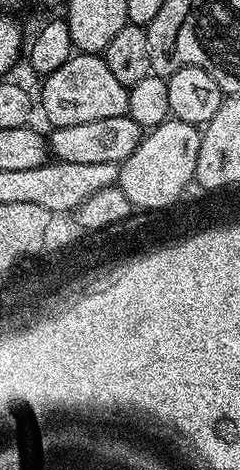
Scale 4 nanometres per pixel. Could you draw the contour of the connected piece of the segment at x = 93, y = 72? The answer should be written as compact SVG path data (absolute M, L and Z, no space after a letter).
M75 53L59 69L44 76L41 87L39 111L45 114L50 128L63 125L84 125L86 121L99 121L106 117L128 115L129 88L124 87L107 69L107 61L101 55Z

